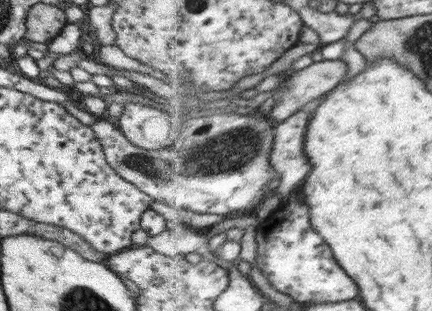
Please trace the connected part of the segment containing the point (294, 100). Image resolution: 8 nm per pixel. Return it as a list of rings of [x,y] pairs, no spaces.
[[[322,60],[287,76],[277,90],[279,98],[269,116],[280,123],[301,110],[305,104],[337,88],[349,74],[349,64],[343,60]]]

